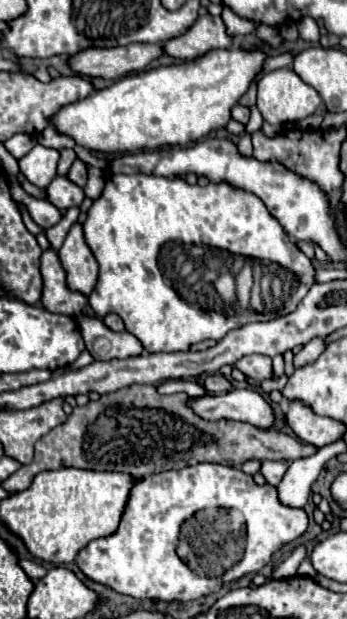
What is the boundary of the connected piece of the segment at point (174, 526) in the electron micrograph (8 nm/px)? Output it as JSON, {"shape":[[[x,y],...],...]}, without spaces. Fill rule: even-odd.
{"shape":[[[198,463],[180,471],[162,471],[140,479],[140,483],[130,489],[116,533],[90,541],[78,553],[76,565],[92,581],[108,585],[122,595],[152,601],[192,601],[220,591],[226,581],[260,571],[272,561],[272,555],[280,547],[304,535],[306,529],[308,513],[304,509],[284,505],[276,487],[268,483],[260,487],[254,483],[252,475],[246,475],[236,467]],[[220,503],[244,513],[248,525],[246,553],[240,557],[204,557],[202,551],[202,563],[198,563],[196,569],[196,513],[192,515],[192,511],[198,511],[200,507],[220,507]]]}

